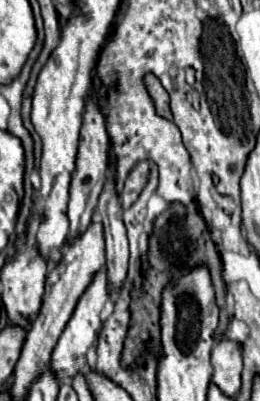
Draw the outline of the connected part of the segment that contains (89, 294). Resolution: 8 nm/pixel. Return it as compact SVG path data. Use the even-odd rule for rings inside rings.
M100 271L96 273L96 279L90 283L88 291L84 291L84 295L80 297L78 305L76 305L76 311L72 313L72 319L68 321L68 327L64 329L62 337L58 339L58 345L54 347L52 351L52 361L50 361L50 369L54 373L54 377L58 381L62 379L68 379L68 377L76 377L86 365L86 355L88 355L88 349L94 347L96 343L96 333L100 331L102 327L102 319L100 319L100 313L102 313L102 307L104 303L108 301L108 289L106 289L106 271Z

